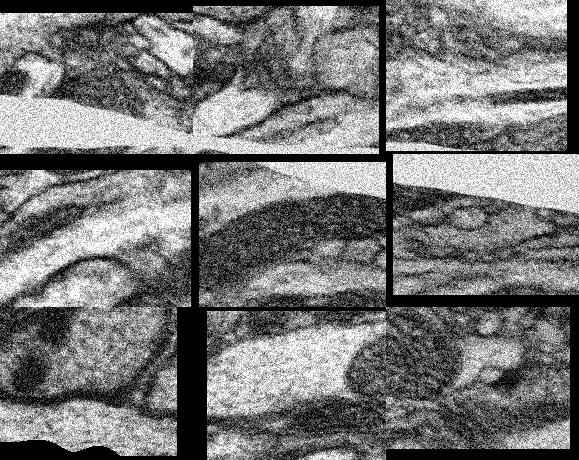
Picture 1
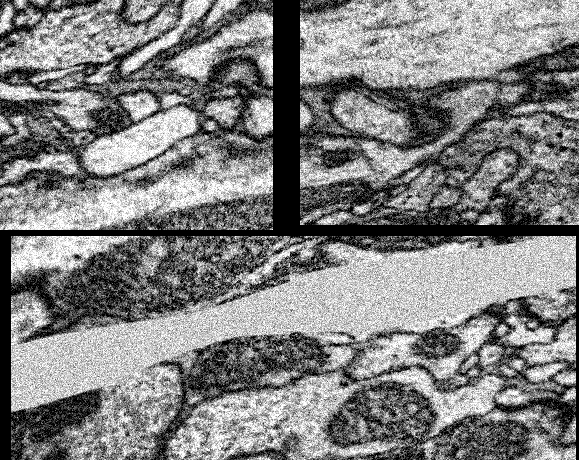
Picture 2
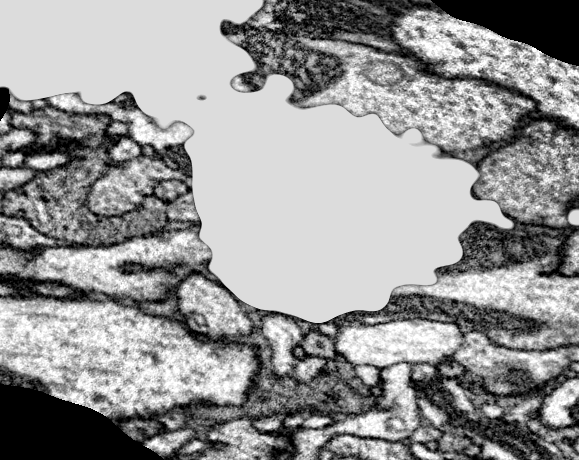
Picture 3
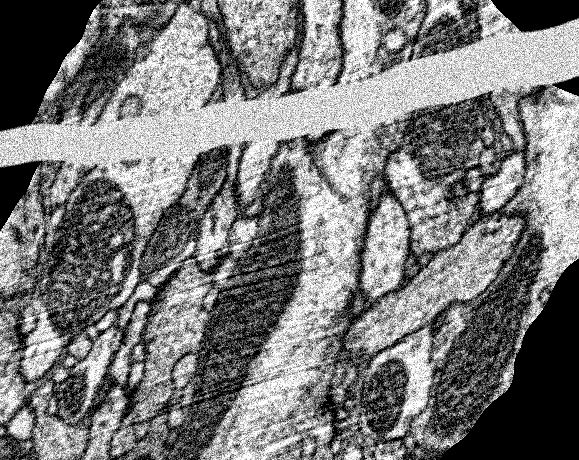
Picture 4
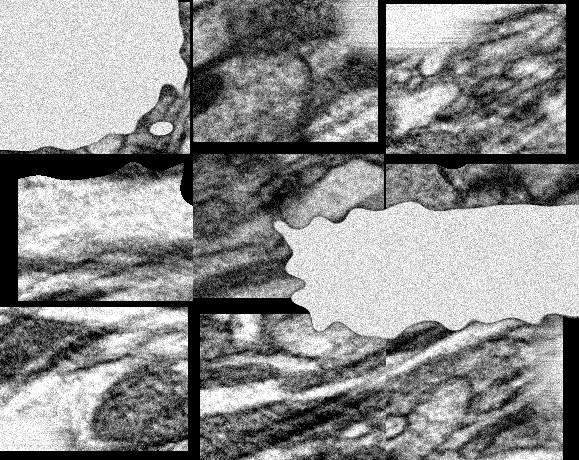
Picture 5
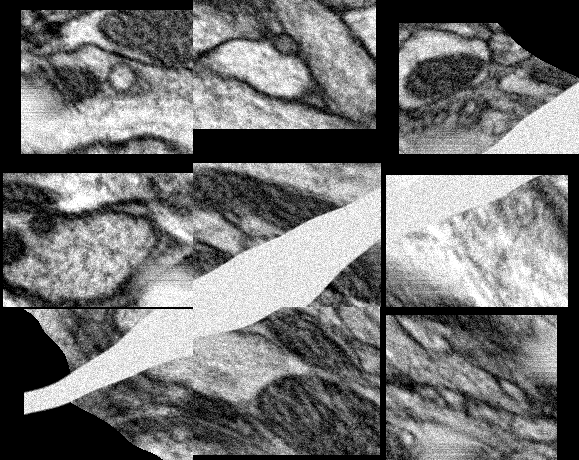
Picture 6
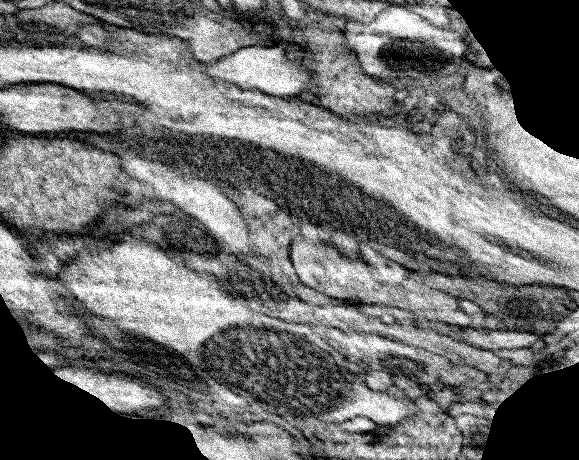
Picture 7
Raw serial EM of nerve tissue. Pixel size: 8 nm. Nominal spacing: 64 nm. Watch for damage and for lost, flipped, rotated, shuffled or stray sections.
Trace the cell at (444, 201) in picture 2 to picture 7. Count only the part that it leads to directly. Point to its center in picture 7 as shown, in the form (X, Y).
(384, 269)

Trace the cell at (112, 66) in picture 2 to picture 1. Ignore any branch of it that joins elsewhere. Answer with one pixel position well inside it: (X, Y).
(140, 42)

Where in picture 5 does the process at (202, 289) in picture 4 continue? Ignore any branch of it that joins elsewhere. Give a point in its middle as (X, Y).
(439, 413)

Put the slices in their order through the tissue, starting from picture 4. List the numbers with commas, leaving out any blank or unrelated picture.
4, 6, 7, 1, 5, 3, 2

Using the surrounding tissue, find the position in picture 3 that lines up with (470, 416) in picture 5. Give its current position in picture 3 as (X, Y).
(99, 168)

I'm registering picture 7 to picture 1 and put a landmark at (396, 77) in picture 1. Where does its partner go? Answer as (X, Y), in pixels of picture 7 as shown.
(379, 144)

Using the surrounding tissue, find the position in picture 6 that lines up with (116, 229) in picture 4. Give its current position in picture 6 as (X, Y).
(311, 396)

